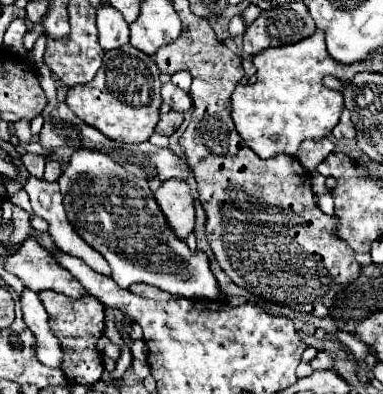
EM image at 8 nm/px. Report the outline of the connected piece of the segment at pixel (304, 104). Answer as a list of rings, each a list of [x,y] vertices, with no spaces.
[[[317,29],[313,37],[297,45],[265,49],[253,57],[257,67],[255,85],[237,85],[231,97],[233,121],[243,141],[261,157],[269,159],[279,153],[295,157],[301,141],[327,137],[343,111],[343,93],[323,85],[325,75],[337,77],[343,85],[361,73],[361,65],[337,65],[325,49],[325,37]]]

